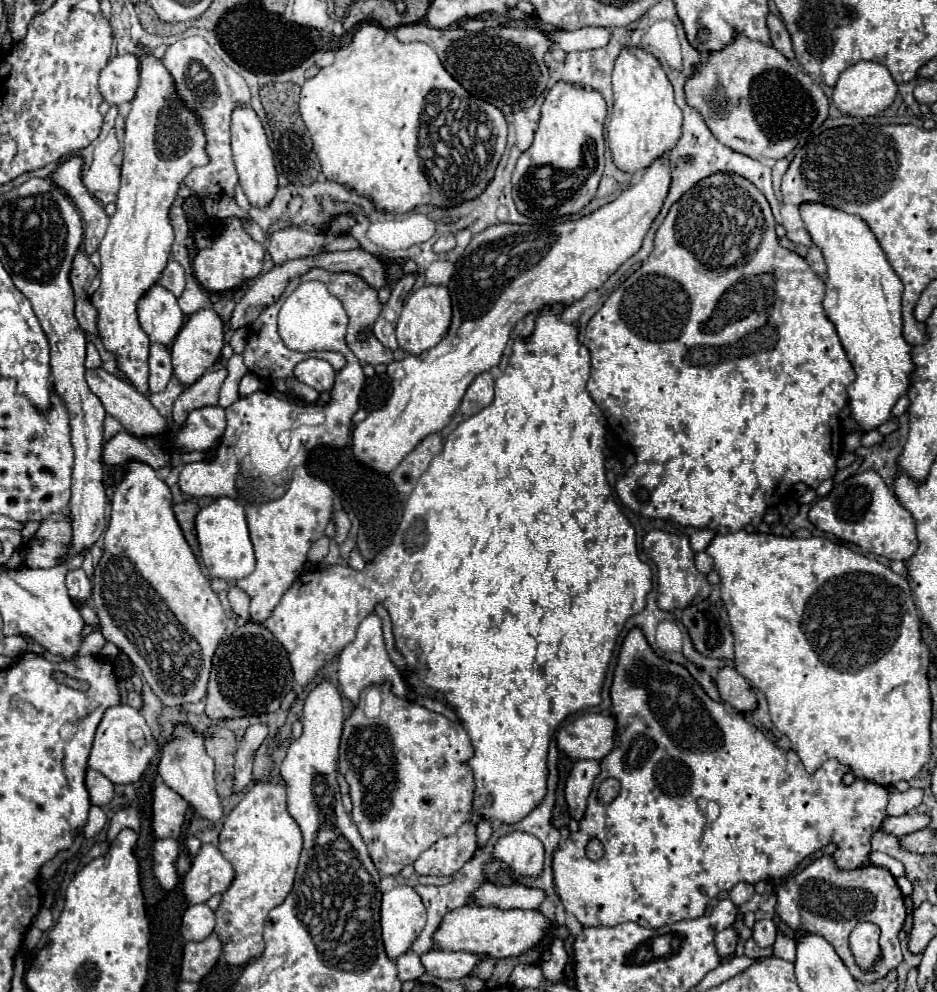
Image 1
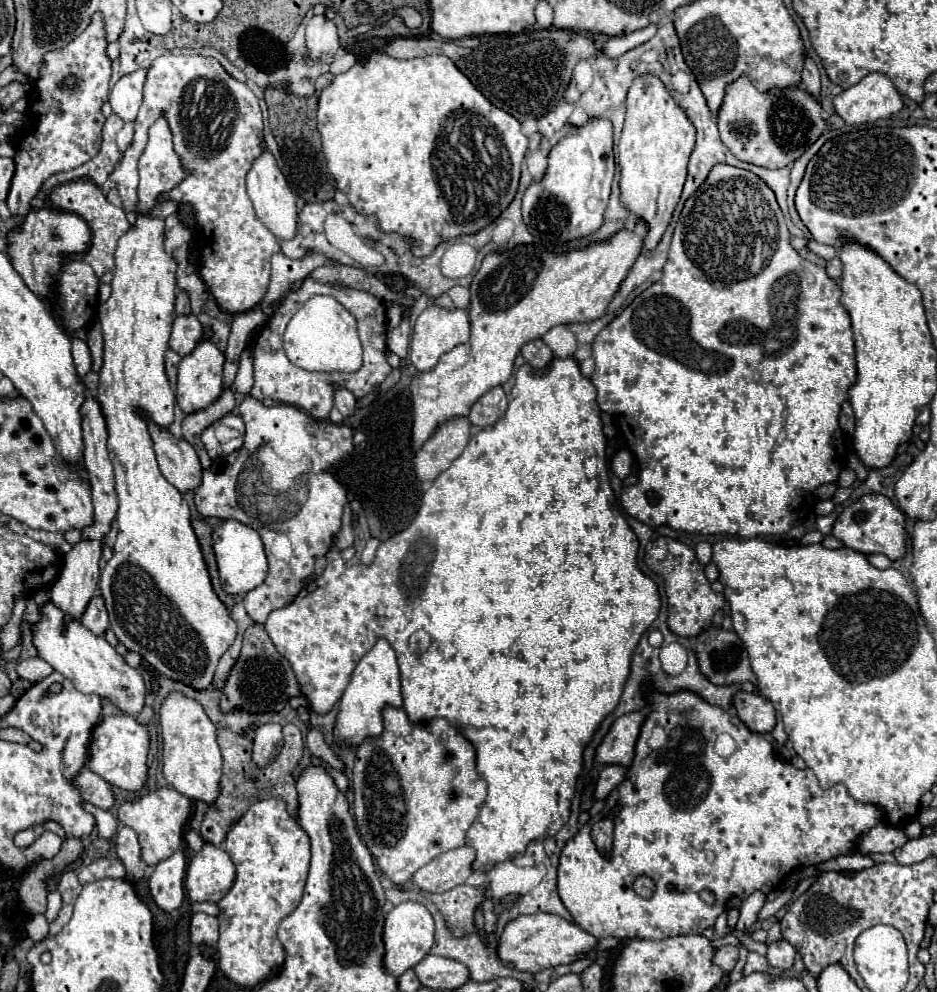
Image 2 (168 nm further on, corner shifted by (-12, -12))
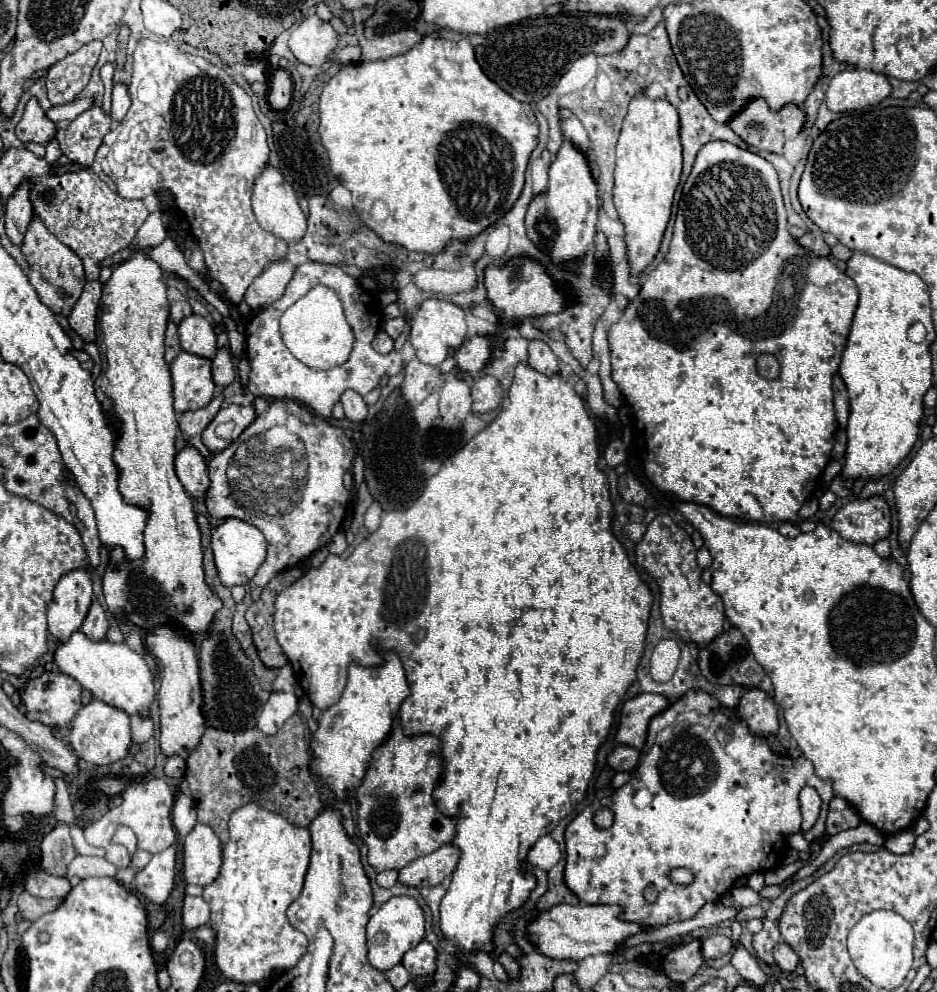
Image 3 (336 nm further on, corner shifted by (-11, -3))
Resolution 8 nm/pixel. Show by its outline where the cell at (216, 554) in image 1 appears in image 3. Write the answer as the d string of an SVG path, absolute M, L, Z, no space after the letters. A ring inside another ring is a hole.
M225 519L211 535L211 549L213 549L213 557L215 557L221 583L225 587L235 587L235 585L245 585L253 579L255 571L265 561L267 541L257 527L241 519Z

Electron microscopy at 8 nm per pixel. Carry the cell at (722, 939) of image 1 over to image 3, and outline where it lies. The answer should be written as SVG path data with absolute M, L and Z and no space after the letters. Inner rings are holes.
M709 935L703 945L701 945L701 953L703 953L703 959L717 959L717 957L723 957L727 953L731 953L733 945L731 945L731 939L725 937L725 935Z

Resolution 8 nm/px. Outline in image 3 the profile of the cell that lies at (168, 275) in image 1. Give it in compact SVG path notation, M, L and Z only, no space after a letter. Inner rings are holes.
M177 301L177 303L173 303L171 305L171 311L169 311L169 319L175 323L175 325L179 325L185 317L189 317L193 311L191 311L191 307L189 307L189 303L187 301Z

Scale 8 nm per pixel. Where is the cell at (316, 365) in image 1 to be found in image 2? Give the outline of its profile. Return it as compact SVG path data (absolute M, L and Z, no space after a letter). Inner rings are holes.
M334 384L334 406L340 410L340 414L346 418L354 412L356 408L356 398L350 390L346 390L340 384Z

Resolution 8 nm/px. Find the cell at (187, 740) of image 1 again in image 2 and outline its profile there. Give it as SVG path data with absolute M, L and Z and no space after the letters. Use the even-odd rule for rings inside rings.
M170 694L160 710L160 726L164 738L164 778L180 794L190 800L214 804L220 796L222 756L216 744L216 726L208 720L206 712L196 700L182 694Z

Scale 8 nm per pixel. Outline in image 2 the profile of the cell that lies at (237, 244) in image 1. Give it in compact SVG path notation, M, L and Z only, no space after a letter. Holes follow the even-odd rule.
M168 54L160 56L152 62L148 70L148 80L144 84L144 102L140 106L140 112L136 116L136 134L132 146L122 154L120 164L110 174L112 180L118 182L118 192L122 198L122 208L126 212L136 210L136 188L138 188L138 158L144 152L144 146L148 142L148 128L158 120L160 114L166 114L168 124L174 134L174 148L178 156L182 158L182 164L192 170L192 176L184 180L180 186L176 186L172 192L168 192L166 200L176 202L188 202L196 210L196 220L200 224L203 236L202 267L200 276L220 308L232 314L248 312L254 306L258 306L266 292L270 282L270 256L274 252L280 252L278 238L258 220L254 206L246 194L246 172L252 166L252 160L260 154L262 148L262 112L258 98L248 88L248 84L232 78L222 64L216 58L210 56L184 56L184 54Z

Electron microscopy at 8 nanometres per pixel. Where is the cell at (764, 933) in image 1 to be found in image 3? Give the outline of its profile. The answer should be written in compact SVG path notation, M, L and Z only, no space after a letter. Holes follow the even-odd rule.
M777 943L775 949L773 949L773 957L775 957L779 969L785 971L785 973L793 973L797 963L799 963L797 953L787 943Z

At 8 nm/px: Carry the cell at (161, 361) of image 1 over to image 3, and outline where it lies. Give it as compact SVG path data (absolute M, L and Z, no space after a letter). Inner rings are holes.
M169 321L169 323L167 323L167 333L165 333L165 361L171 363L177 353L181 353L181 343L179 343L179 335L177 335L177 325L175 325L173 321Z

